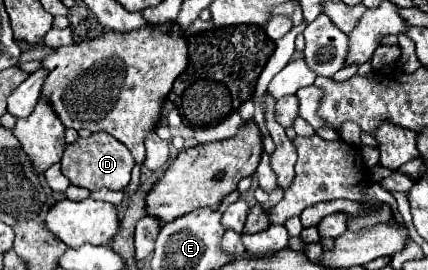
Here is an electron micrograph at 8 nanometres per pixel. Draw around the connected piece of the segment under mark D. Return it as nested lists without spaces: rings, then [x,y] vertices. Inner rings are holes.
[[[92,133],[88,139],[78,137],[74,143],[66,145],[60,167],[62,167],[62,175],[66,175],[66,179],[76,187],[86,187],[88,191],[102,189],[102,187],[120,191],[130,183],[130,171],[134,167],[134,159],[128,147],[118,139],[114,139],[112,135]]]

